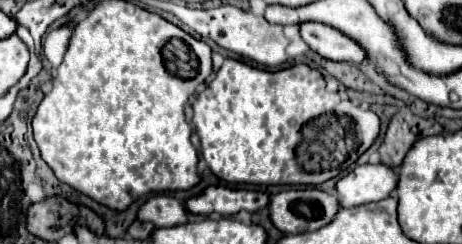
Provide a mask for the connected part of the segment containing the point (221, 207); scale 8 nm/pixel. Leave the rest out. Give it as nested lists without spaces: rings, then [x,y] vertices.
[[[209,186],[203,194],[187,200],[187,210],[191,214],[199,214],[199,216],[209,216],[213,212],[217,212],[221,216],[233,216],[241,210],[257,212],[257,210],[265,208],[267,202],[269,202],[269,196],[265,192]]]

